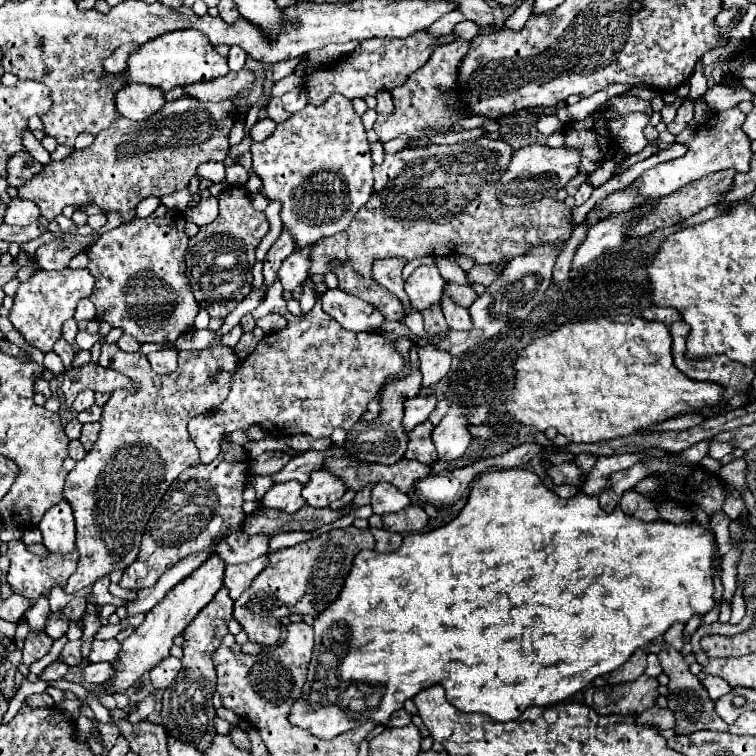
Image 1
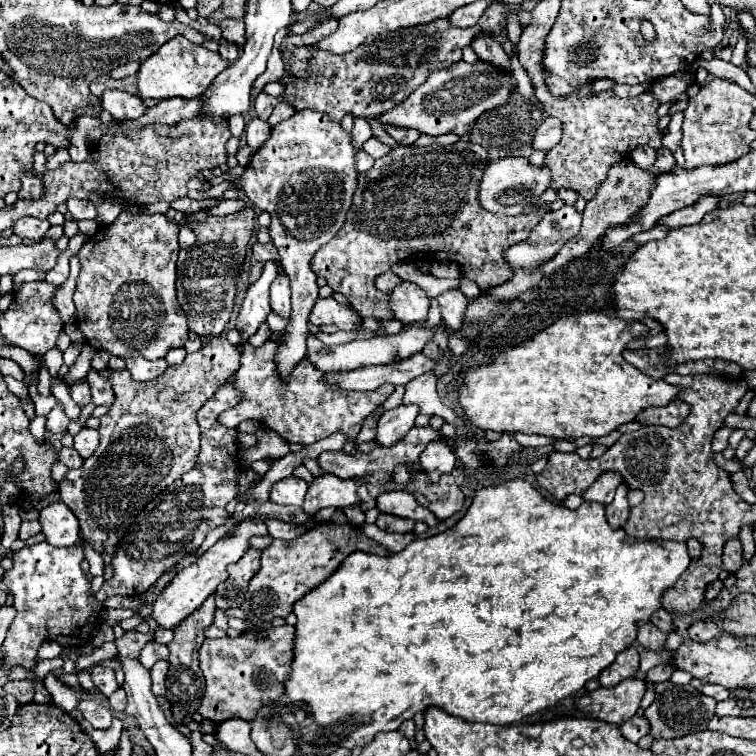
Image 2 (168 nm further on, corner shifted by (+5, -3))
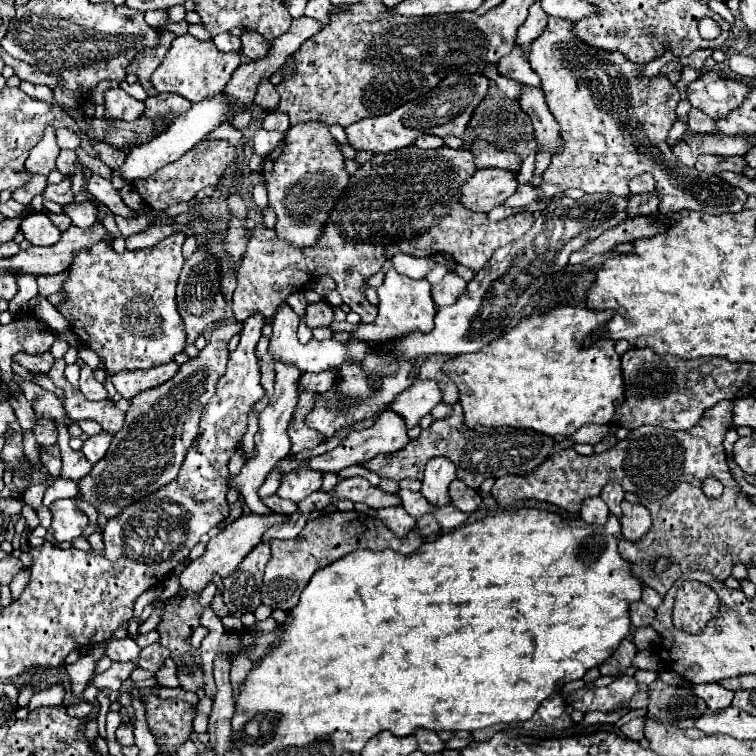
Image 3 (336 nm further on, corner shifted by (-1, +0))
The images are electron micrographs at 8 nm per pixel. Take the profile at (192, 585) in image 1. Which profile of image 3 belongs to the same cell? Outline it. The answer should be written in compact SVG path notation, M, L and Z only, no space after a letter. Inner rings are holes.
M244 513L244 515L240 515L232 525L228 525L224 531L220 531L216 537L212 537L208 541L206 551L204 551L202 557L190 561L188 567L180 573L180 595L202 591L212 581L214 573L218 573L220 577L228 577L240 565L240 561L260 543L264 531L268 527L272 527L276 523L284 523L284 521L288 521L288 517L280 515L280 513L268 513L268 515Z

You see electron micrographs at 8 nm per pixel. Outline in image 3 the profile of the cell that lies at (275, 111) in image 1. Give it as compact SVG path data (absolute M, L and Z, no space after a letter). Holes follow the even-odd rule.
M264 79L264 83L260 83L258 91L256 91L256 97L254 97L254 103L260 105L262 109L274 109L280 101L280 95L276 93L274 85L270 81Z

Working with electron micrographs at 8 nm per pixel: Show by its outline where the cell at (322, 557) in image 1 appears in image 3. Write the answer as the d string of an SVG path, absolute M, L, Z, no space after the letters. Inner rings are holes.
M358 511L324 513L318 519L308 521L306 527L300 531L300 535L296 539L288 539L288 541L274 539L270 543L272 559L268 561L266 571L264 571L262 603L272 607L272 609L290 611L298 603L298 597L304 591L304 587L308 585L314 571L330 565L332 561L338 561L340 557L348 555L350 551L356 551L358 547L360 549L372 549L372 551L394 549L396 553L408 555L408 553L414 553L422 543L424 543L424 539L422 539L422 535L418 533L416 527L406 537L396 537L376 517L368 515L368 523L366 523L366 517Z

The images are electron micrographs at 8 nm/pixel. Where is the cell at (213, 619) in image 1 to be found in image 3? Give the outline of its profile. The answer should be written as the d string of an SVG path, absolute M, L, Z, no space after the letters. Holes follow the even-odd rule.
M208 583L200 593L192 593L192 595L176 595L172 597L166 605L164 611L160 615L160 623L156 627L156 631L160 633L160 645L170 649L170 659L178 665L178 679L180 679L180 687L186 691L198 691L202 687L202 665L200 665L200 653L198 649L194 649L190 645L190 635L192 631L200 625L200 613L204 611L204 607L208 607L214 599L216 593L216 585Z

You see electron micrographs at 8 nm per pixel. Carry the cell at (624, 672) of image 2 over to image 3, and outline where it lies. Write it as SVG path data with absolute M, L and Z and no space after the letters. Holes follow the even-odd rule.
M624 639L624 641L618 645L618 649L612 653L612 657L610 657L608 661L600 663L600 673L602 673L602 675L616 675L616 673L628 669L634 655L636 655L634 643L628 641L628 639Z

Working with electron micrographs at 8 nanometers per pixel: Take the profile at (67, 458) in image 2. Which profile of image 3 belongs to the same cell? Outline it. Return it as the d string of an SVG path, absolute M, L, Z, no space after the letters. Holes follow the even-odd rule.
M56 424L58 431L58 445L62 451L62 471L60 477L62 479L72 479L72 481L80 481L84 475L88 475L88 471L92 469L92 463L84 457L82 451L72 451L68 445L68 427L62 424Z

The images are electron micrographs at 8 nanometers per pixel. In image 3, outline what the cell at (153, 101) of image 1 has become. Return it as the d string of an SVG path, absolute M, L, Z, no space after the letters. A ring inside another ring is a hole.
M108 89L104 93L104 107L104 117L110 121L134 121L144 113L144 103L122 89Z

